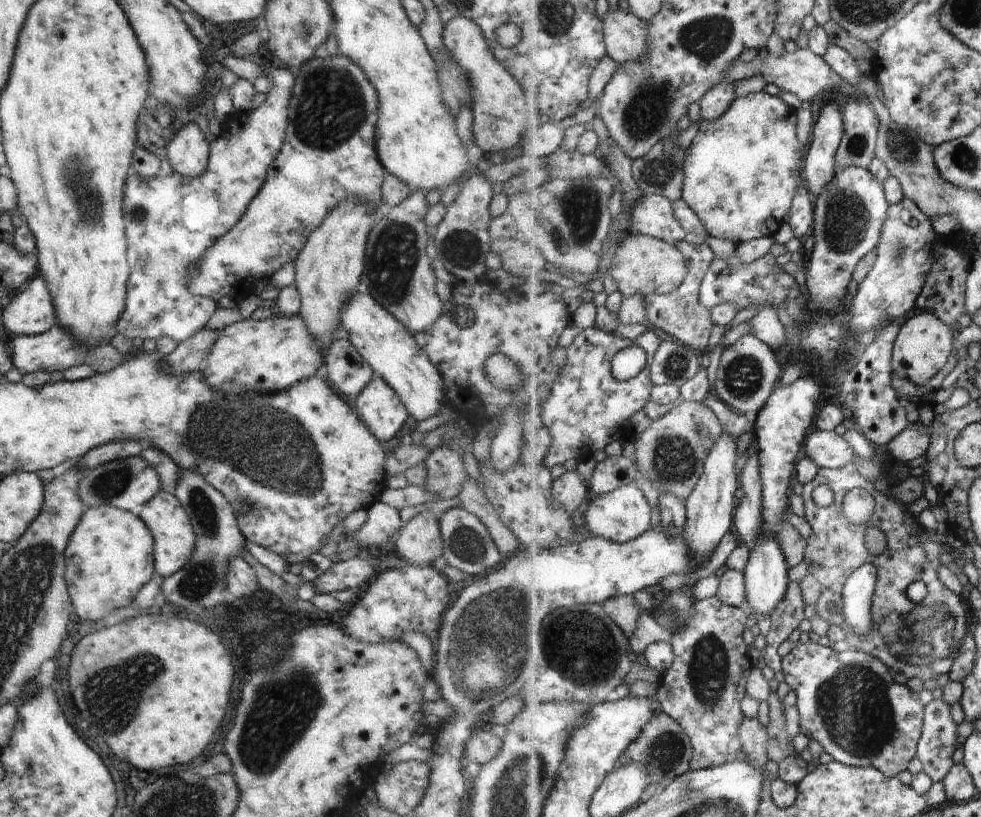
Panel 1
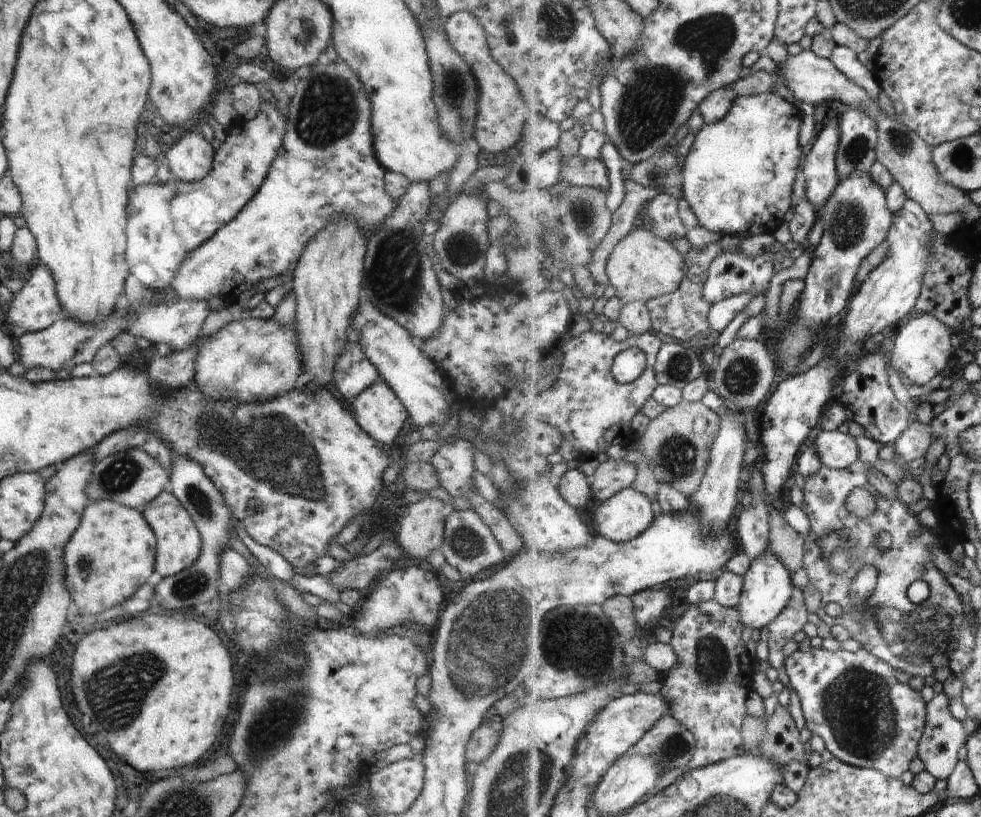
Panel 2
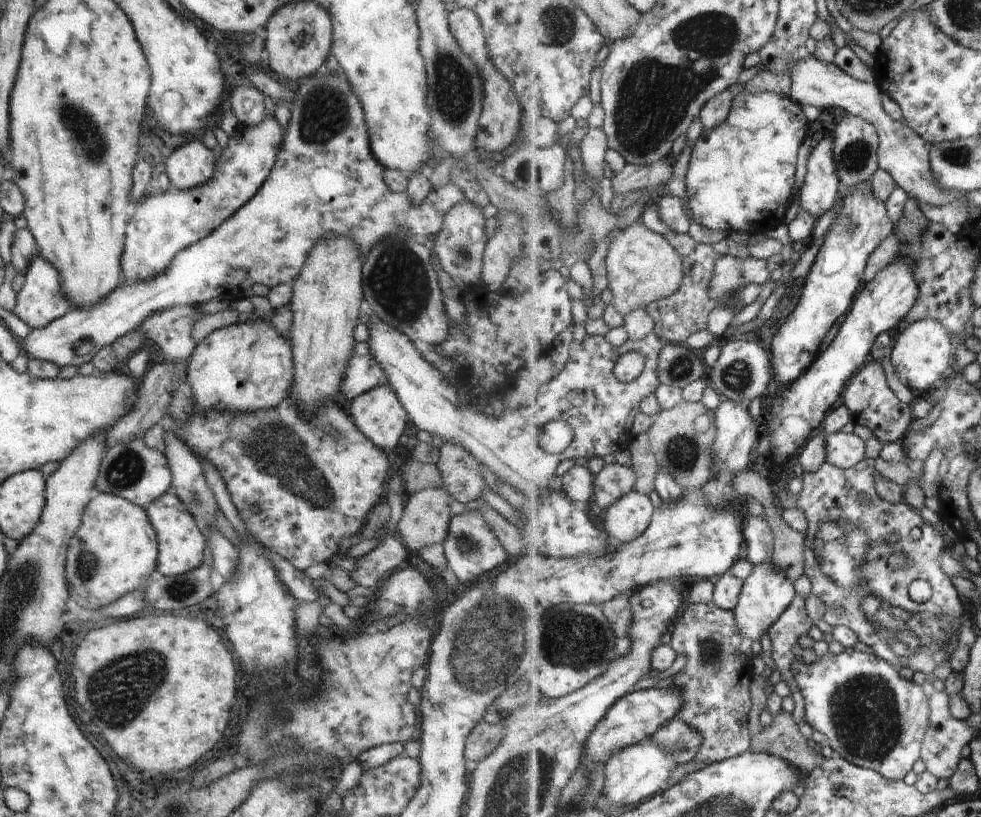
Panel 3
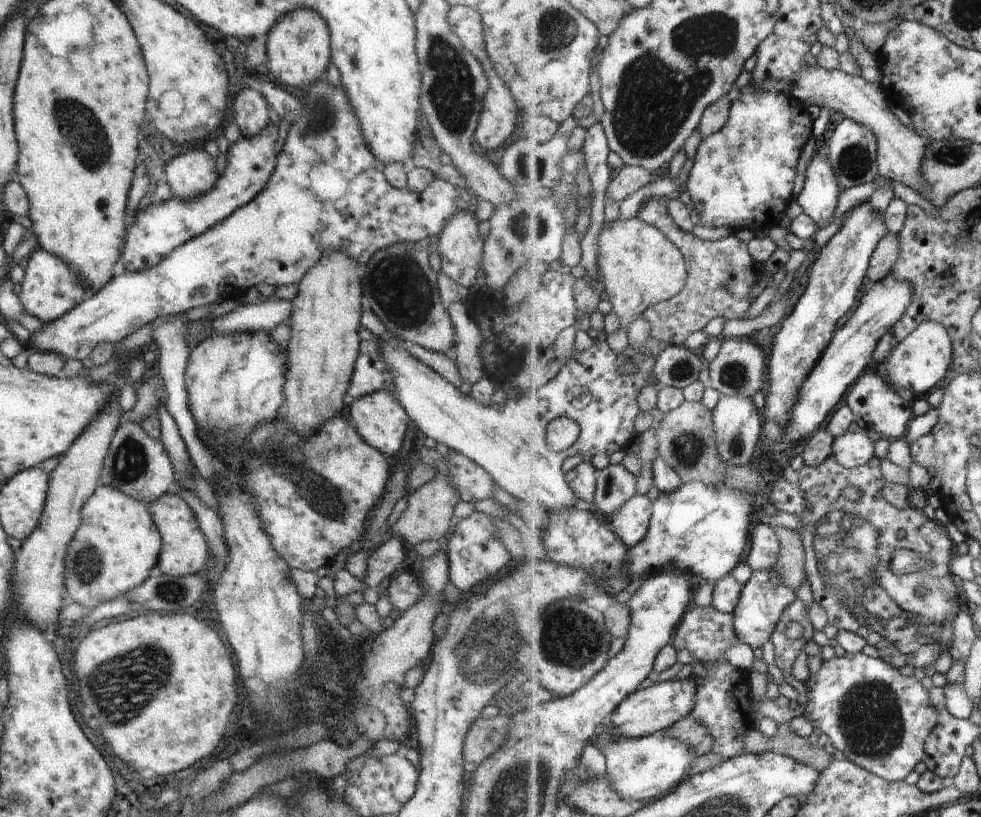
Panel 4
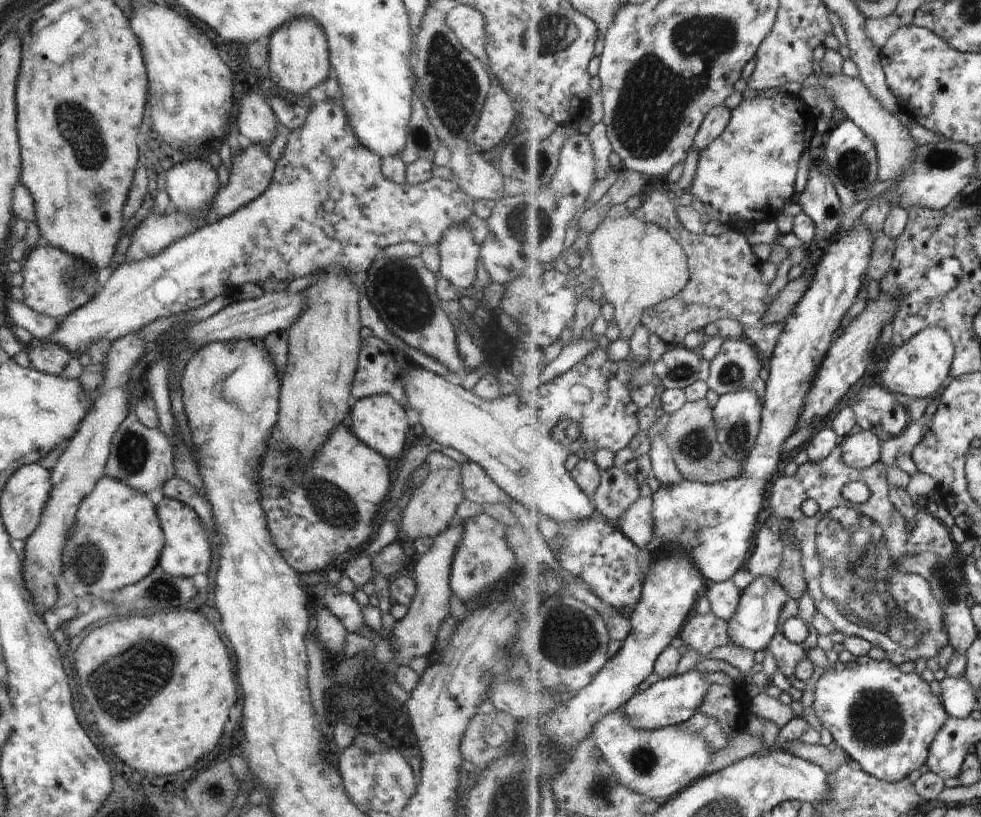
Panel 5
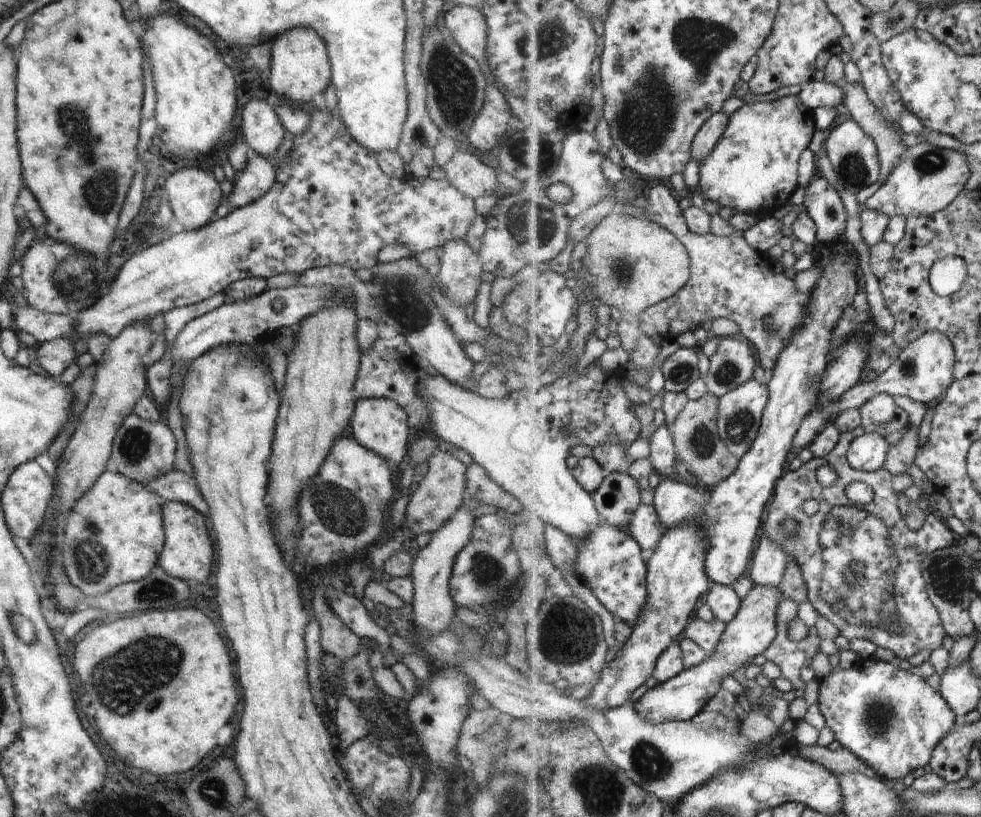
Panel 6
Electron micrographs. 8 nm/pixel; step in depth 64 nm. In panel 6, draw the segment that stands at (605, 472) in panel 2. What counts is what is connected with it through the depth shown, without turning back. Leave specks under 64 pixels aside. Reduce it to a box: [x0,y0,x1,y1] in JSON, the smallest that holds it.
[593,471,643,529]

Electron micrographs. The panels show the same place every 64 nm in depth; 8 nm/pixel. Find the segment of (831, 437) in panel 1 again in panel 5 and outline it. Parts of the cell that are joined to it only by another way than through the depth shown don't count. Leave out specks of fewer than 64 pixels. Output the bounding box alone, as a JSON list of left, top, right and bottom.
[842,431,883,469]

